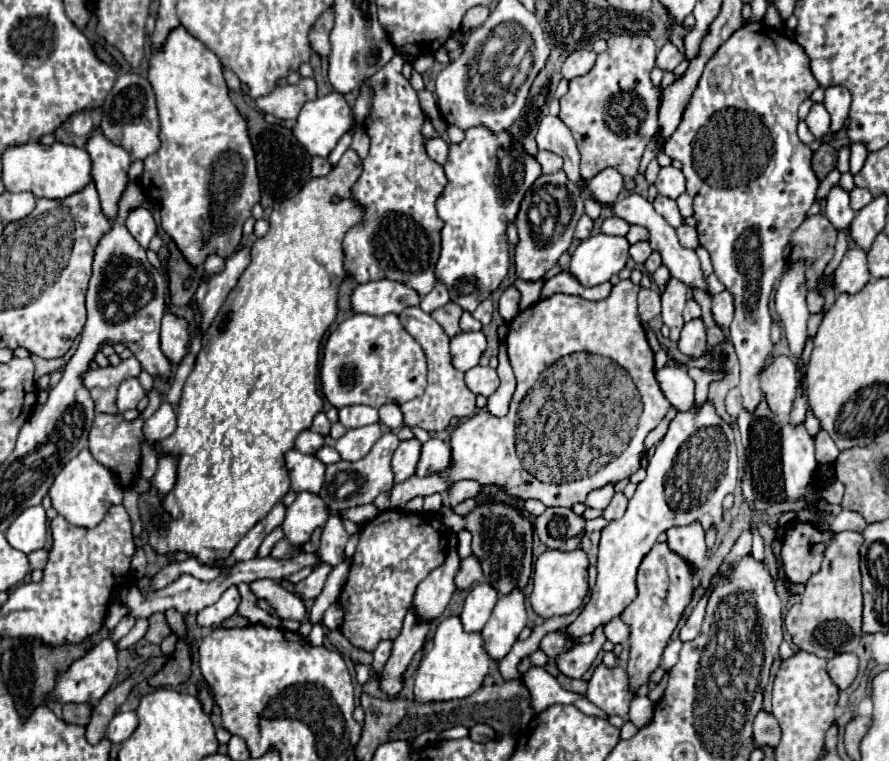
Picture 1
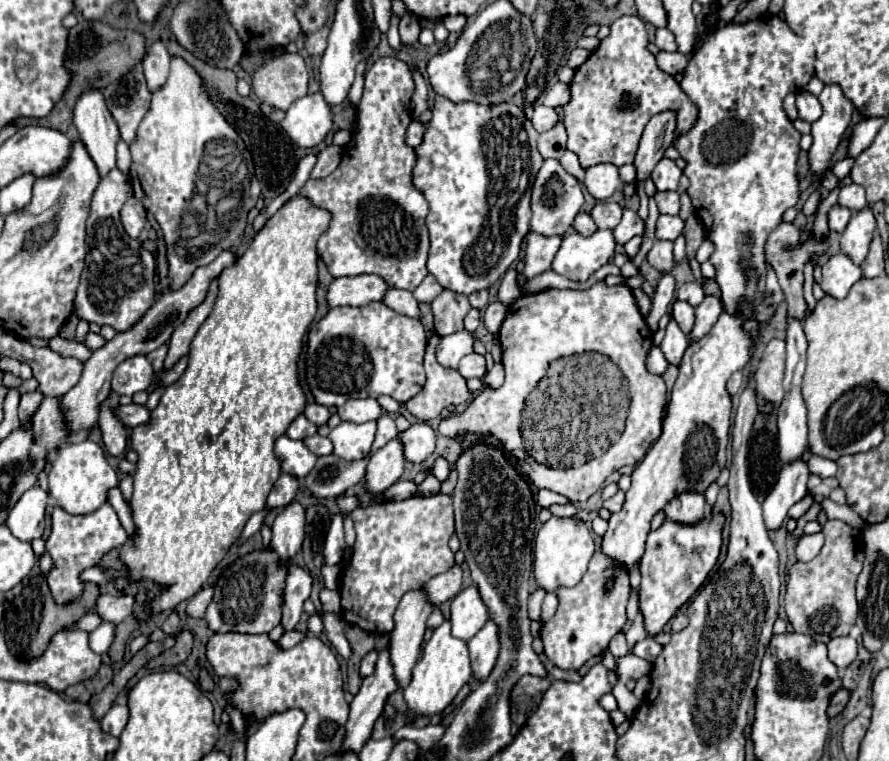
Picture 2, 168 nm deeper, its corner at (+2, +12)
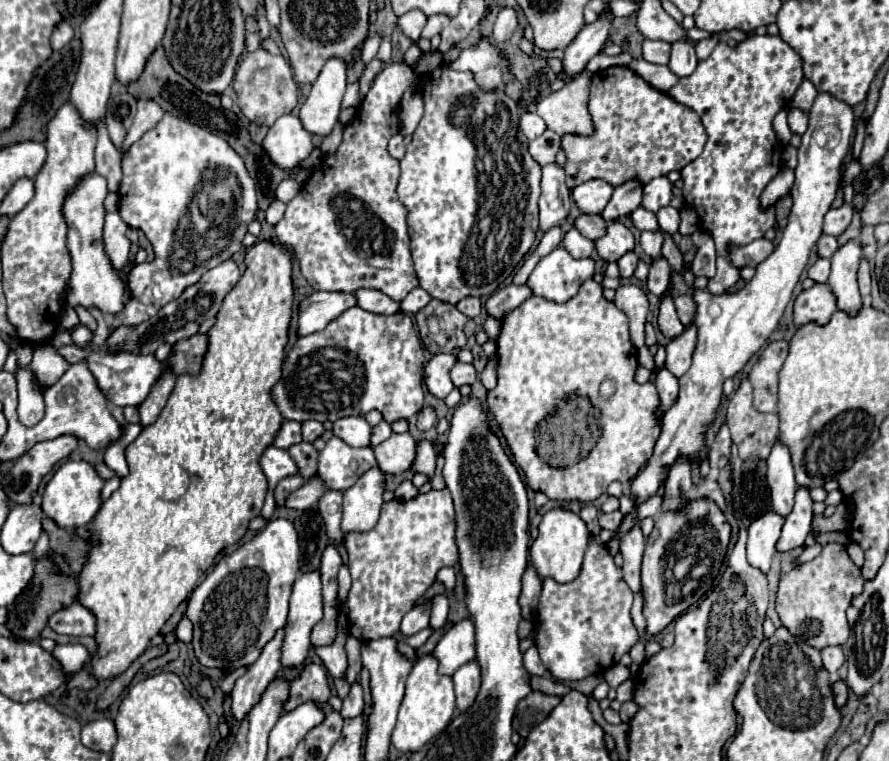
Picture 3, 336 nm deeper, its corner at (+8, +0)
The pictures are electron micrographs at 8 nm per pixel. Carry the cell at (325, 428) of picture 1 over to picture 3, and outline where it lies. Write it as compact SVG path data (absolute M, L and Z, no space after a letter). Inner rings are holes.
M308 420L302 424L302 438L306 442L314 442L318 436L322 436L322 432L324 432L324 426L316 420Z

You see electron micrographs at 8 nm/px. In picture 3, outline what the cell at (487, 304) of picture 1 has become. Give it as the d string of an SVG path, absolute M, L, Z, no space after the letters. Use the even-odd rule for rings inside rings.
M466 296L464 300L460 300L458 304L456 304L456 308L462 312L462 314L466 314L468 318L474 318L474 316L478 316L480 314L480 298L474 298L474 296Z

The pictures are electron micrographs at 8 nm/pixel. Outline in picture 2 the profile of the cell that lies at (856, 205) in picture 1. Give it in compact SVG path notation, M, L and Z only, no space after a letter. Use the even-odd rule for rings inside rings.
M850 184L850 186L842 186L840 190L840 196L838 196L838 204L850 208L852 212L864 208L868 202L866 202L866 192L860 184Z

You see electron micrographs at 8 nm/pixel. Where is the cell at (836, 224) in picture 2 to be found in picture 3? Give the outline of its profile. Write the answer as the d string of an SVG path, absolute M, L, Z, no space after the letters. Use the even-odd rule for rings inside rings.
M822 234L816 248L818 248L818 258L832 258L832 254L838 250L838 242L834 236Z

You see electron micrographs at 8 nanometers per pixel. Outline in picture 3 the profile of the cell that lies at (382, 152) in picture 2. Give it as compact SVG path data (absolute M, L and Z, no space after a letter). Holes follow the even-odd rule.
M406 64L384 66L384 70L374 78L356 118L344 128L344 140L338 150L332 156L326 156L322 166L310 174L298 196L288 202L284 218L274 226L278 242L294 254L302 276L314 290L356 292L358 288L374 288L384 292L388 298L402 302L406 294L418 286L410 256L410 236L406 226L408 212L396 194L400 164L386 150L388 140L396 134L400 98L414 80L416 74Z

